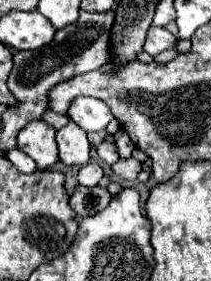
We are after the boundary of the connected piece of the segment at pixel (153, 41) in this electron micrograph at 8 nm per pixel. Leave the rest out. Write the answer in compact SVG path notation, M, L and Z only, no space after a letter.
M150 27L150 31L146 33L146 47L144 51L150 55L158 55L170 47L174 47L178 41L176 35L172 35L168 29L164 27Z

